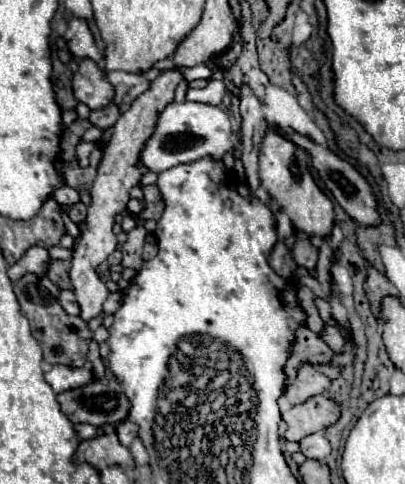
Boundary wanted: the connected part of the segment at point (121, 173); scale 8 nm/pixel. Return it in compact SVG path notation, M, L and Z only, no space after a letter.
M165 70L161 76L157 76L151 82L151 88L147 92L143 92L139 98L135 98L131 108L125 114L121 114L119 120L115 122L115 126L111 128L113 130L111 140L103 150L103 158L99 162L97 174L95 174L95 180L93 180L93 186L91 186L91 204L87 208L85 230L81 232L79 238L75 238L71 270L69 270L73 292L75 292L77 304L81 308L79 316L85 322L89 322L91 318L95 318L95 316L99 316L103 312L101 306L103 306L103 300L109 296L109 290L107 290L105 282L101 280L97 268L107 260L107 256L117 246L117 236L113 232L115 216L121 214L127 208L129 190L135 184L141 182L143 174L147 174L147 168L143 164L139 164L139 154L143 152L143 146L147 144L147 140L155 132L159 110L163 110L173 100L175 86L181 80L183 80L183 76L179 72Z

